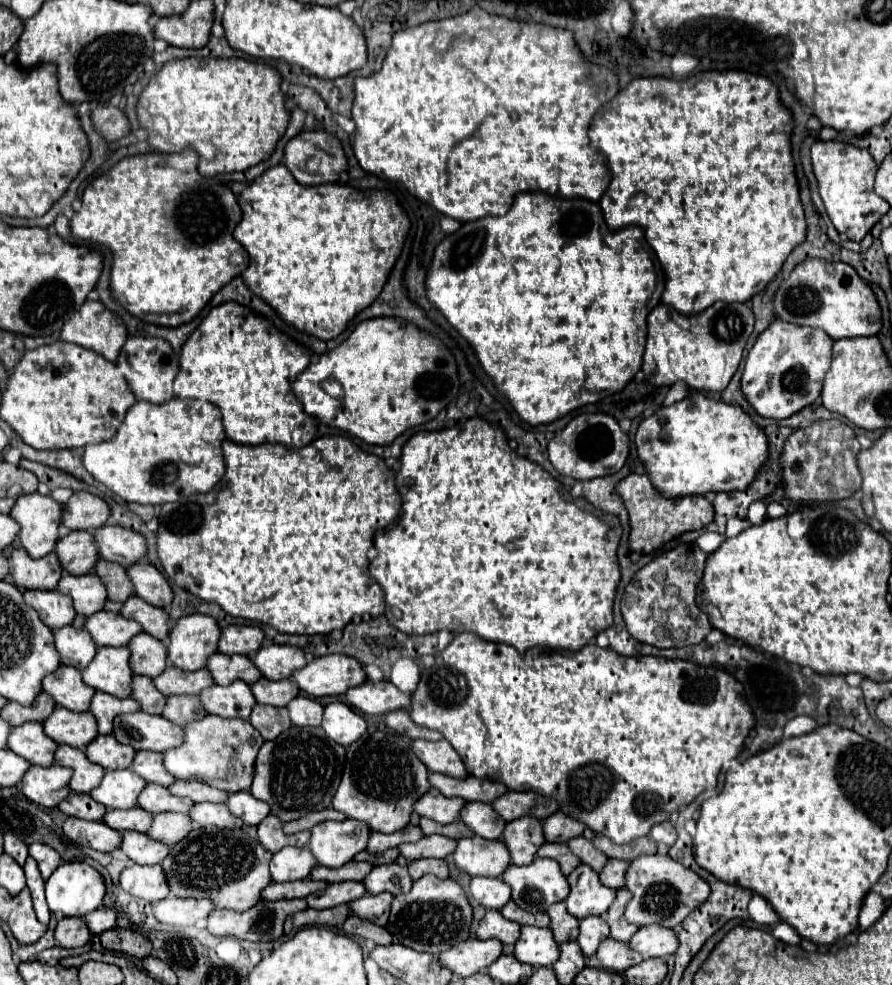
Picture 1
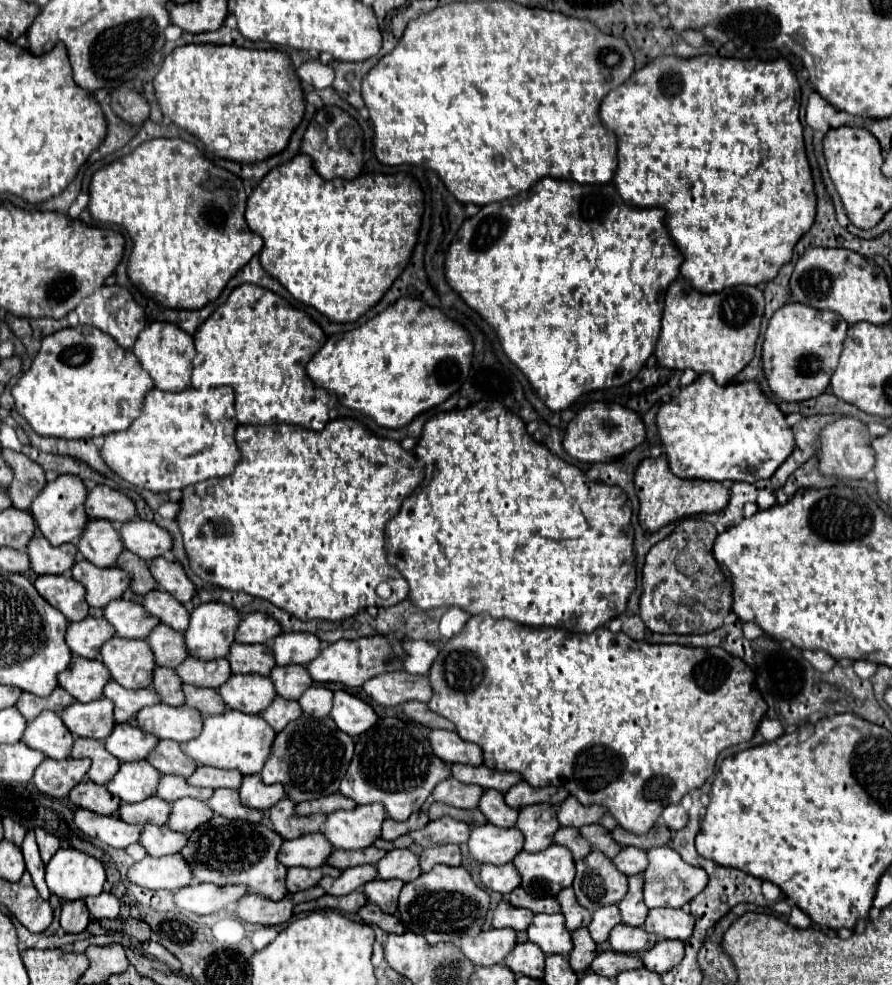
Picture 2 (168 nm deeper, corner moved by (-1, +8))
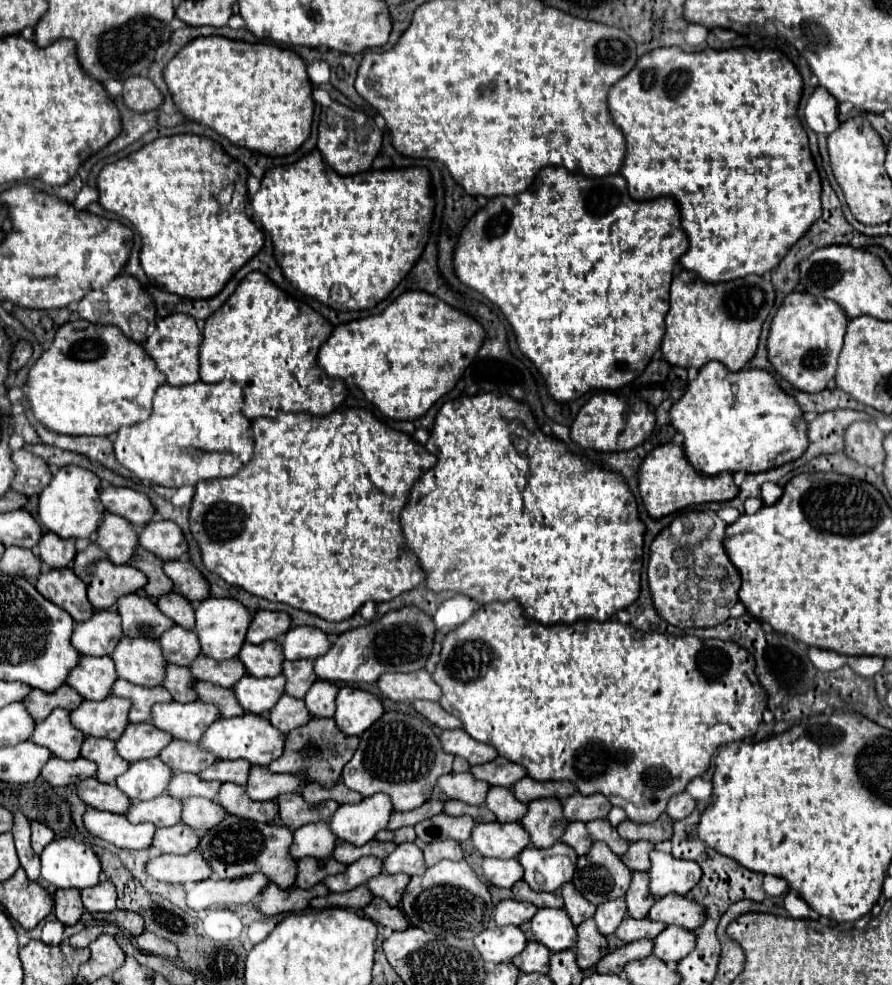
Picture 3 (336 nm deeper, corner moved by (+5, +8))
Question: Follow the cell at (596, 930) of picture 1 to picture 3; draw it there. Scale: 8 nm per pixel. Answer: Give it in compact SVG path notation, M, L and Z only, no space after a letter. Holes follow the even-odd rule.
M613 899L613 901L605 901L597 907L595 913L595 921L597 927L603 935L611 935L615 933L615 929L619 927L619 923L625 919L627 913L627 903L625 899Z

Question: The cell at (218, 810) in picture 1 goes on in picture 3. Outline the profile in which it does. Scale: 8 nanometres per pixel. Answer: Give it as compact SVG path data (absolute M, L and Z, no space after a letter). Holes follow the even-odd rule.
M223 783L217 801L225 807L227 813L249 819L249 821L269 823L279 813L277 801L259 801L257 803L247 795L245 785L237 785L237 783Z

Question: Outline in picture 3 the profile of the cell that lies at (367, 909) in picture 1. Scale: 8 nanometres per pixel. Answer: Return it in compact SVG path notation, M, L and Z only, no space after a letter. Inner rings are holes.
M381 873L381 875L373 877L371 881L367 881L367 887L371 889L373 895L383 897L389 905L395 905L397 907L409 881L411 881L411 877L405 875L405 873L397 873L397 875Z

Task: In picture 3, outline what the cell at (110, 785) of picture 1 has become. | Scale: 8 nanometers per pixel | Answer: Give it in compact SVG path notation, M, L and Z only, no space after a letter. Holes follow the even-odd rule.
M153 757L147 761L135 761L129 771L117 779L117 787L133 803L139 803L163 795L171 777L171 767L167 767L159 757Z

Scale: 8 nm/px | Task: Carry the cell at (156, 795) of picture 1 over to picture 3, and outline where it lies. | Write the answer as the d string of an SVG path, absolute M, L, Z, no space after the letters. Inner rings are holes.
M175 773L167 787L167 793L175 799L187 799L187 797L215 799L219 787L221 787L219 781L203 781L195 773Z

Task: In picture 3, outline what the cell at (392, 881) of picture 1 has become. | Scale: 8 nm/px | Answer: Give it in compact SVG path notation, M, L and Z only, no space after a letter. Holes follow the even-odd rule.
M401 843L397 849L383 861L383 869L387 873L407 873L407 875L423 875L425 861L423 851L415 843Z

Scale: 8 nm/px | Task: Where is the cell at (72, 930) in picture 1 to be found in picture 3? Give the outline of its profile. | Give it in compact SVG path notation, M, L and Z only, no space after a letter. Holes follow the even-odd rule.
M57 889L55 891L55 915L65 925L75 925L81 919L83 903L79 889Z

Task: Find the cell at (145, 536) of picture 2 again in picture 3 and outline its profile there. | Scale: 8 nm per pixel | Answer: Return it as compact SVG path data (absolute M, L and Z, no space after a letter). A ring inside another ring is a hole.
M151 521L145 525L139 533L139 545L163 561L181 559L189 551L189 543L181 527L173 521Z

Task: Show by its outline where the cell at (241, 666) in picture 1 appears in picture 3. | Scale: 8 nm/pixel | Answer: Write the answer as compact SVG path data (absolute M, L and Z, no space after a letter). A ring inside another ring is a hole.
M265 641L259 645L245 643L239 659L253 677L277 677L283 671L283 647L279 641Z

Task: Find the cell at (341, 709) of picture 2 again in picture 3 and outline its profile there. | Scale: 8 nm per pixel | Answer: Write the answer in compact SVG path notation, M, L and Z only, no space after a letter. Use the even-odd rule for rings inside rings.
M341 687L337 697L335 721L343 733L361 735L383 715L383 711L383 701L371 691Z

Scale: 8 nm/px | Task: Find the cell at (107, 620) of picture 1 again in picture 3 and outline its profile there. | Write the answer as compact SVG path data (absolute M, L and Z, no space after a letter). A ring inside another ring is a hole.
M137 593L121 597L117 601L117 611L121 615L123 631L127 637L159 639L175 625L175 621L163 615L149 597L141 597Z

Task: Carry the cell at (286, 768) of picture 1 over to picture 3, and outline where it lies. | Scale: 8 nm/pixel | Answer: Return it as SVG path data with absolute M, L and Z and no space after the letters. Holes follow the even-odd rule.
M313 717L307 725L293 729L287 733L287 743L283 755L269 765L273 773L305 773L307 783L317 781L325 787L333 787L341 779L343 767L351 761L355 749L359 745L359 737L343 735L333 719Z

